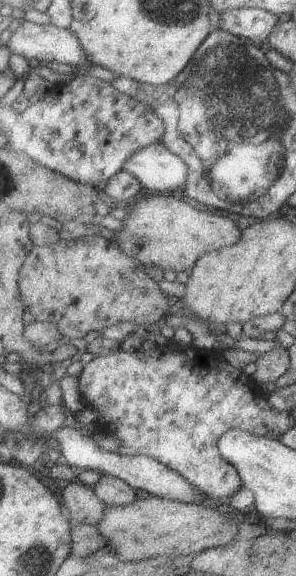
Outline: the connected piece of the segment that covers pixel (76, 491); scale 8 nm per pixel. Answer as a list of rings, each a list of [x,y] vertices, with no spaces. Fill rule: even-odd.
[[[68,483],[63,489],[61,510],[69,519],[78,520],[79,523],[101,524],[109,504],[97,496],[93,485],[81,483]]]

